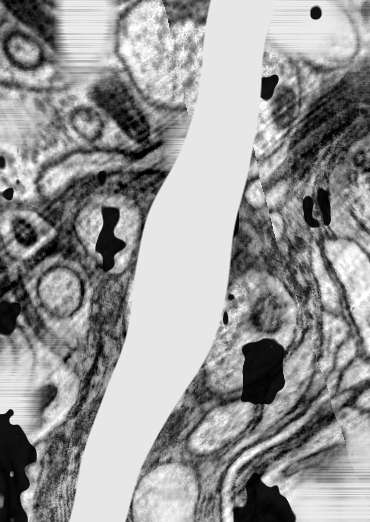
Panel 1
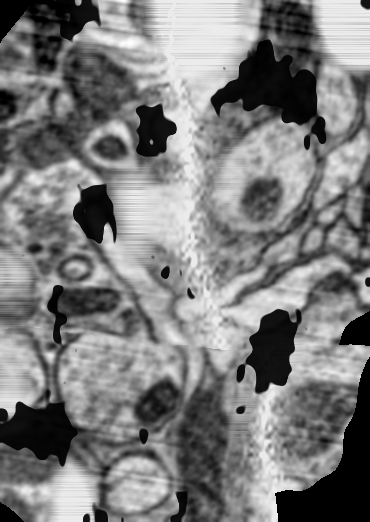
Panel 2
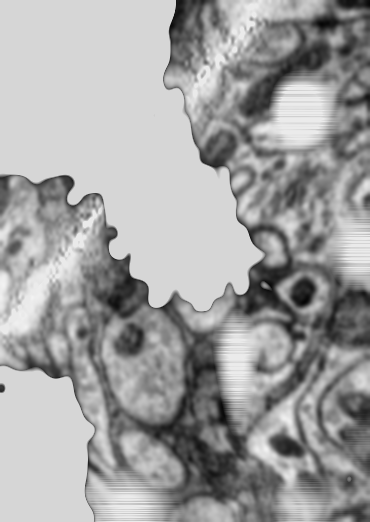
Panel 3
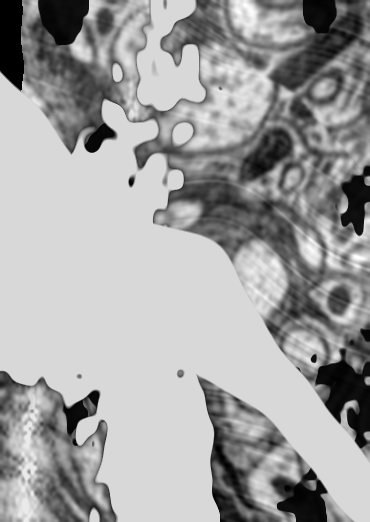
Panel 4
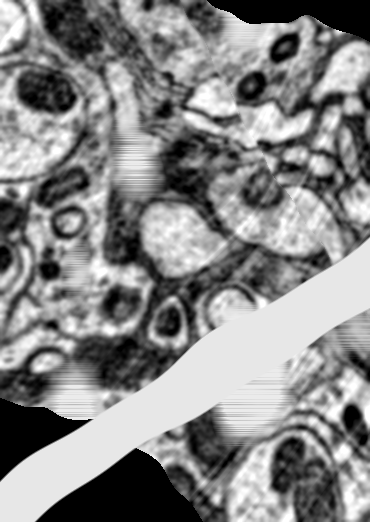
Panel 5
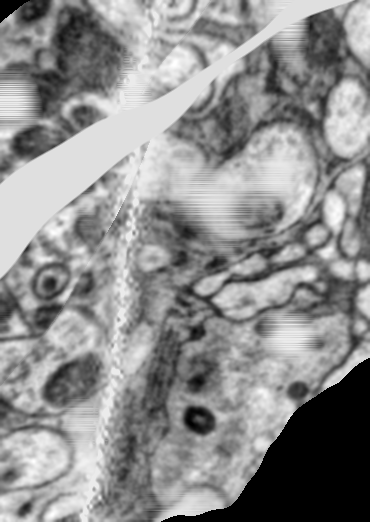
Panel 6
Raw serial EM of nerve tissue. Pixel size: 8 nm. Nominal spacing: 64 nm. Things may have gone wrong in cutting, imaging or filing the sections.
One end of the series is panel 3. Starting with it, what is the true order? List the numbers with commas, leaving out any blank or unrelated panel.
3, 4, 1, 2, 5, 6

